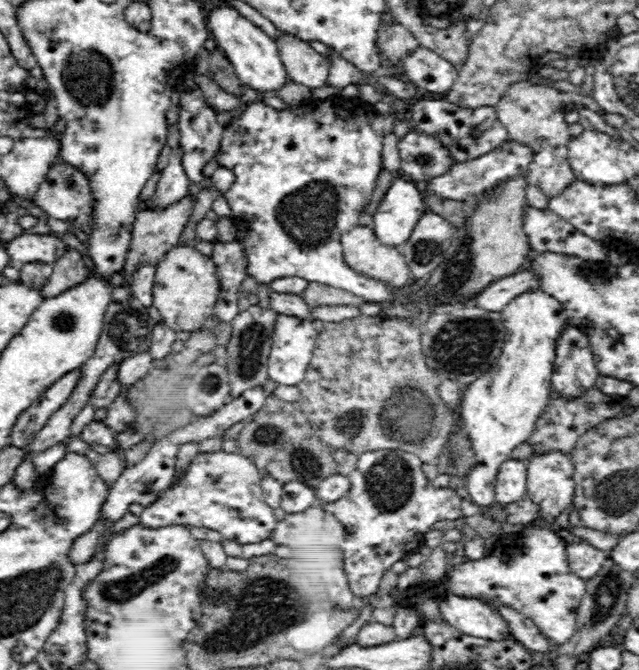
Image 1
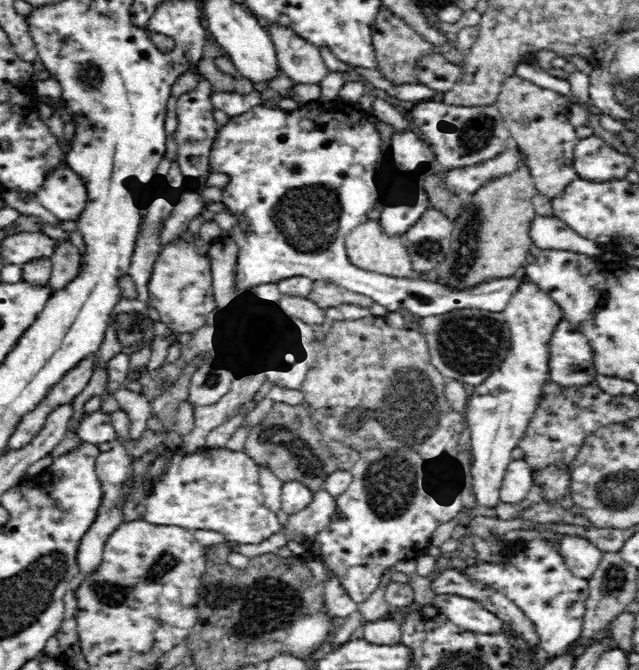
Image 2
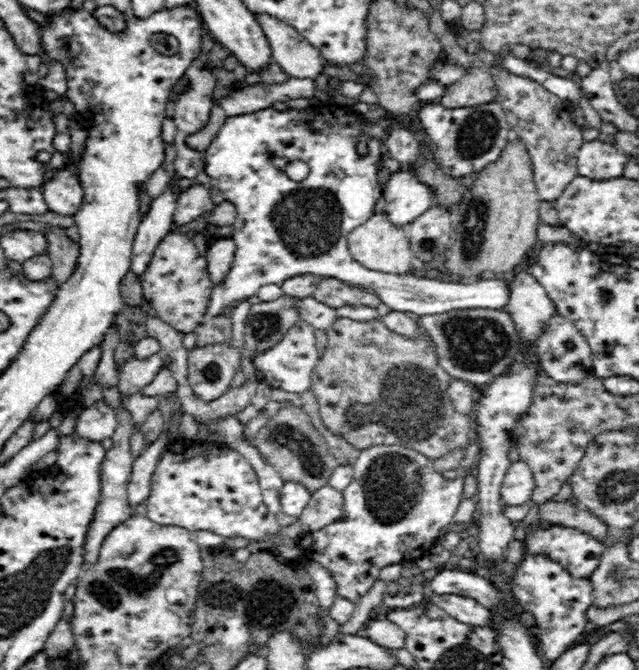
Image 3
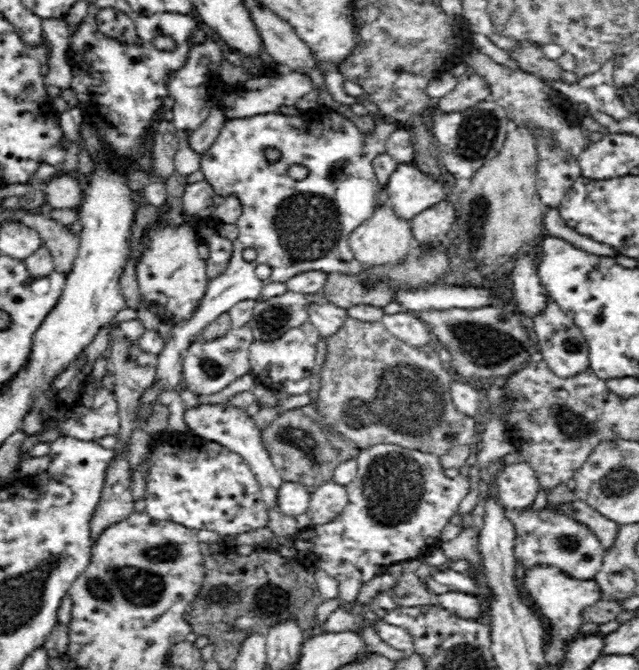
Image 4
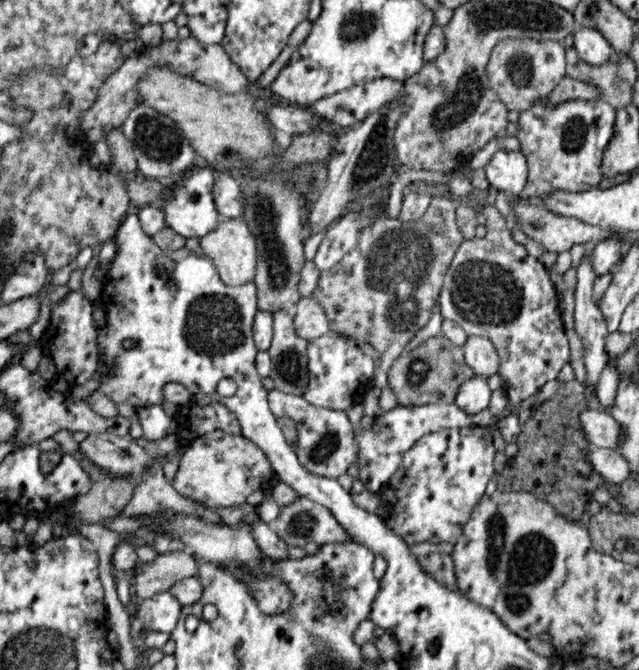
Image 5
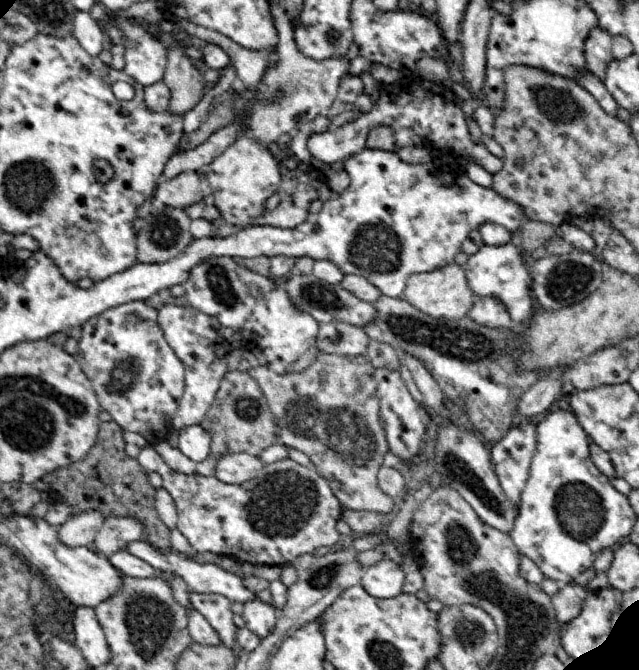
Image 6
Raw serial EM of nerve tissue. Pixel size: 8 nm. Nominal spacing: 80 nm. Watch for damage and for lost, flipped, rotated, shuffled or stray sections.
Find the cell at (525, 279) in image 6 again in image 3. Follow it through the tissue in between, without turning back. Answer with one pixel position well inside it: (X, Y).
(408, 197)

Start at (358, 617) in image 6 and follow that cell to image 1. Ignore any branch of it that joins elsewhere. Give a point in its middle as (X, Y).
(585, 561)

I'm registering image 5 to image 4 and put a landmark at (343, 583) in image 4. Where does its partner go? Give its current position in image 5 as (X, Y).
(567, 363)

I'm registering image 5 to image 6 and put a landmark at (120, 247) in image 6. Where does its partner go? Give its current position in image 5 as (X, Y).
(332, 553)

